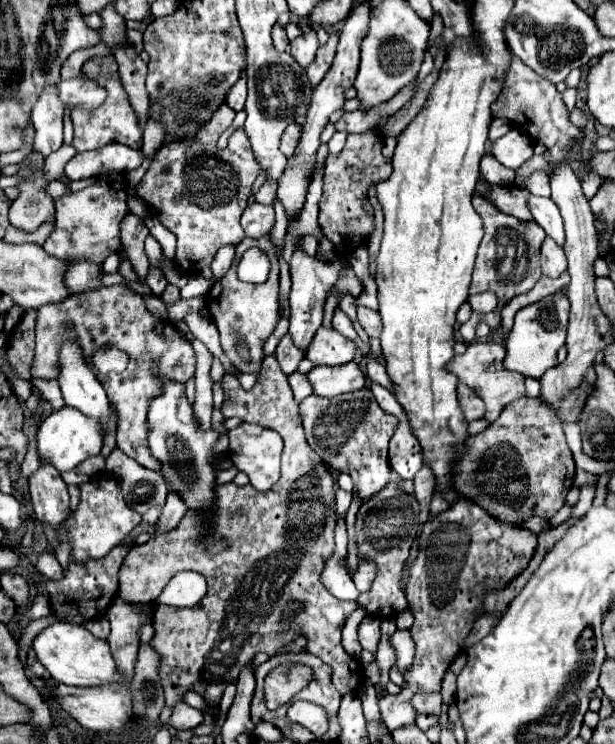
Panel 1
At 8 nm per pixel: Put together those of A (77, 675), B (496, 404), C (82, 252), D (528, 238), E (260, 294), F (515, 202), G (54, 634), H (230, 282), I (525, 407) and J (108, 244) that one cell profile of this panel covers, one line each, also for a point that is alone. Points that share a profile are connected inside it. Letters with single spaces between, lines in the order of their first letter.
A G
B
C J
D
E H
F
I

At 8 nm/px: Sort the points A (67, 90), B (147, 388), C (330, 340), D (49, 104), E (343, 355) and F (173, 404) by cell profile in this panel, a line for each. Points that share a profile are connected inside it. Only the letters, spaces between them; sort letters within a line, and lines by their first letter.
A
B
C E
D
F

